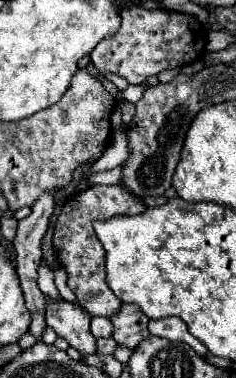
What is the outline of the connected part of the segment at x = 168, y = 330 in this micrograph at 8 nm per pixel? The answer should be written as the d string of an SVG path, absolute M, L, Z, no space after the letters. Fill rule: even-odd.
M165 317L165 319L157 319L157 321L149 321L149 331L151 331L151 335L165 337L169 341L187 343L201 357L207 355L207 347L199 339L195 339L193 335L189 335L187 325L179 317Z

